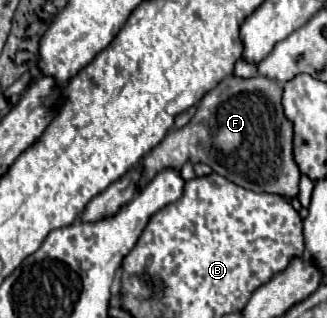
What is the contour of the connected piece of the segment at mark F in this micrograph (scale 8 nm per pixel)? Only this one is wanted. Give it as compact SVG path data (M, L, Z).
M227 76L199 102L187 126L171 130L165 140L143 158L143 178L139 186L145 186L165 168L181 168L185 160L203 162L211 166L213 172L247 190L295 198L299 194L301 172L297 170L297 162L293 162L293 122L289 122L281 110L281 82L265 76Z

